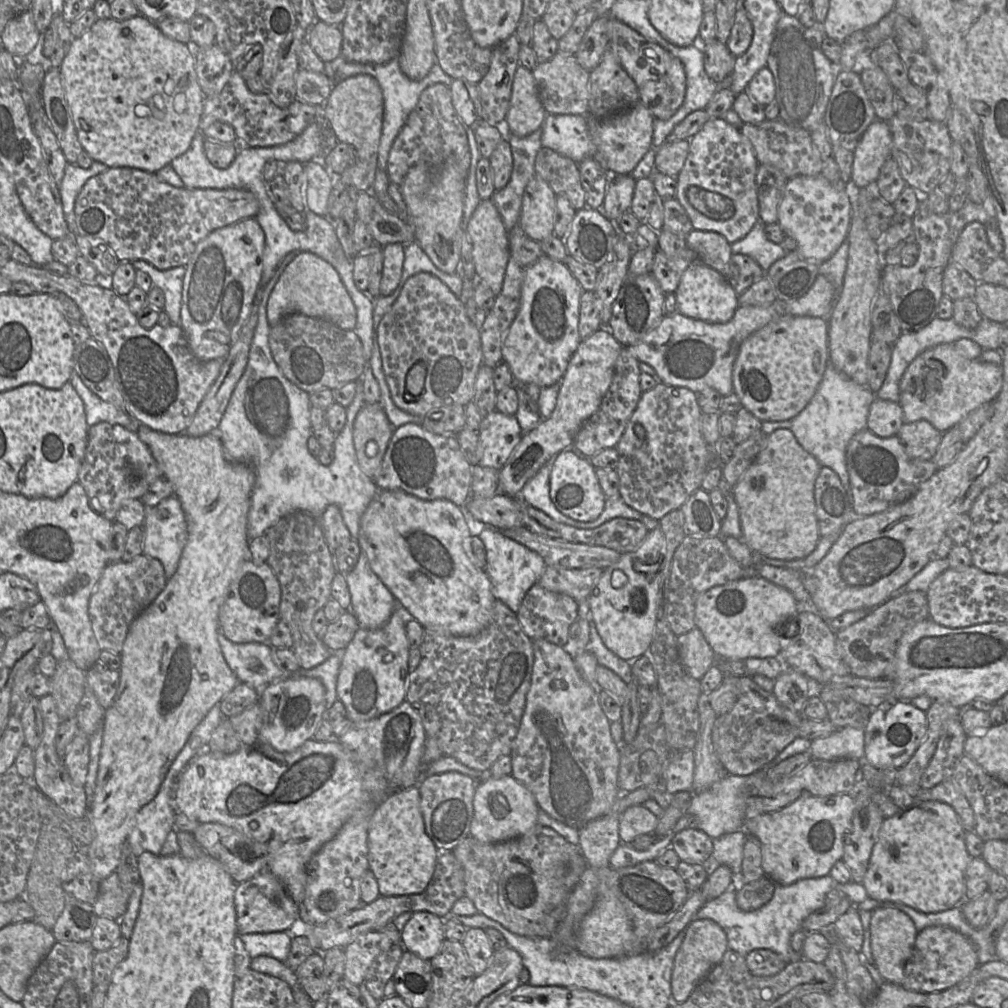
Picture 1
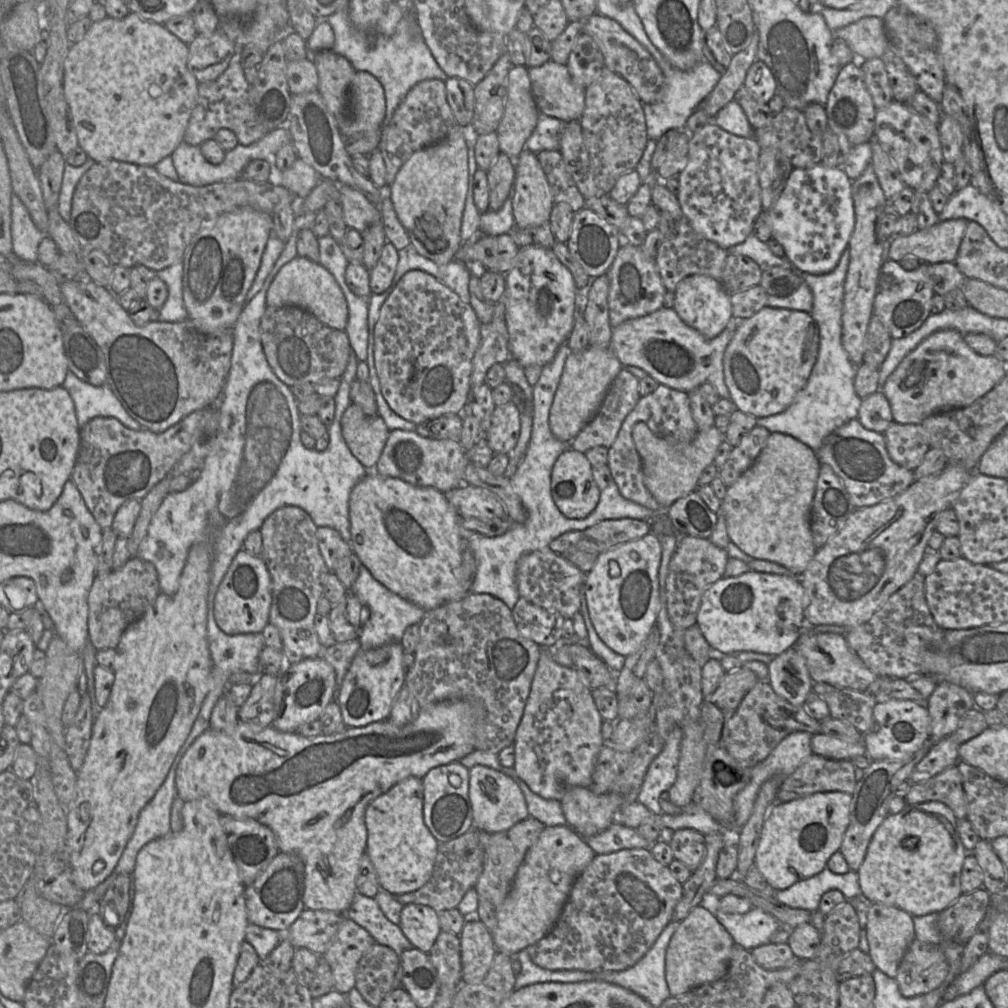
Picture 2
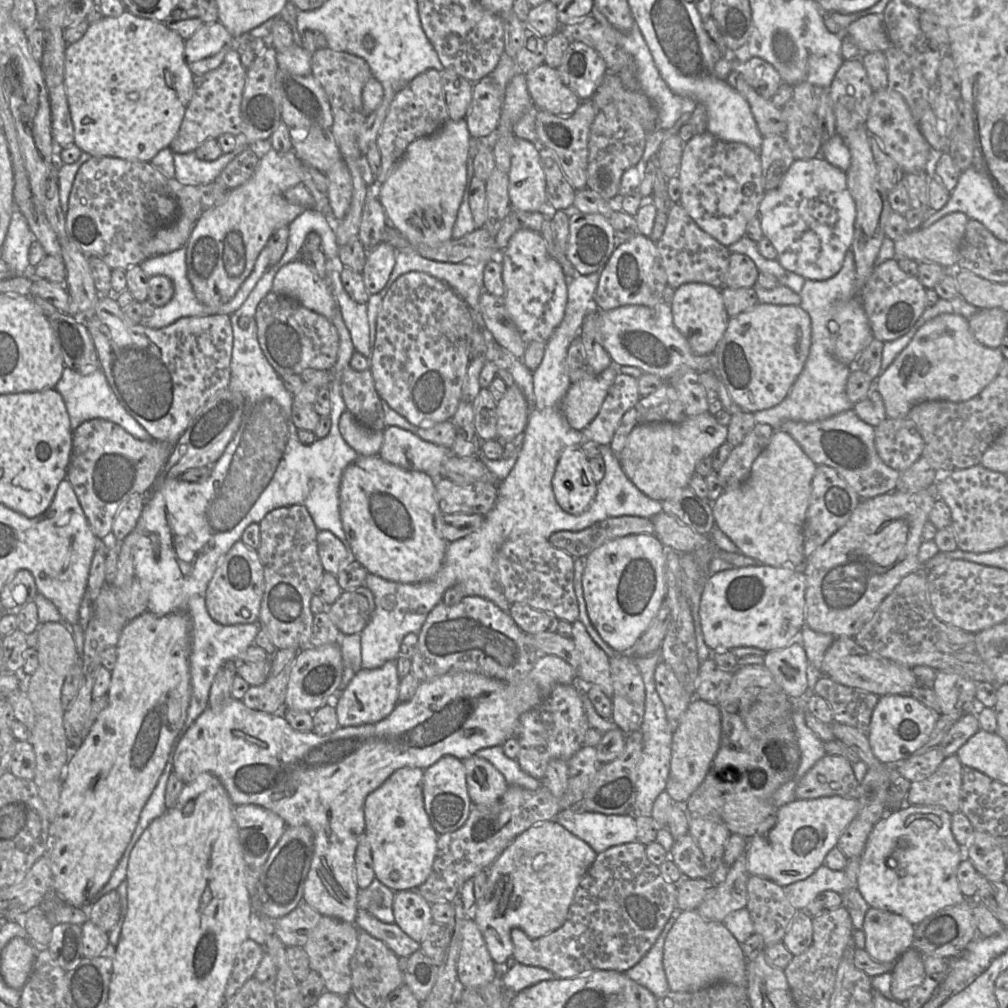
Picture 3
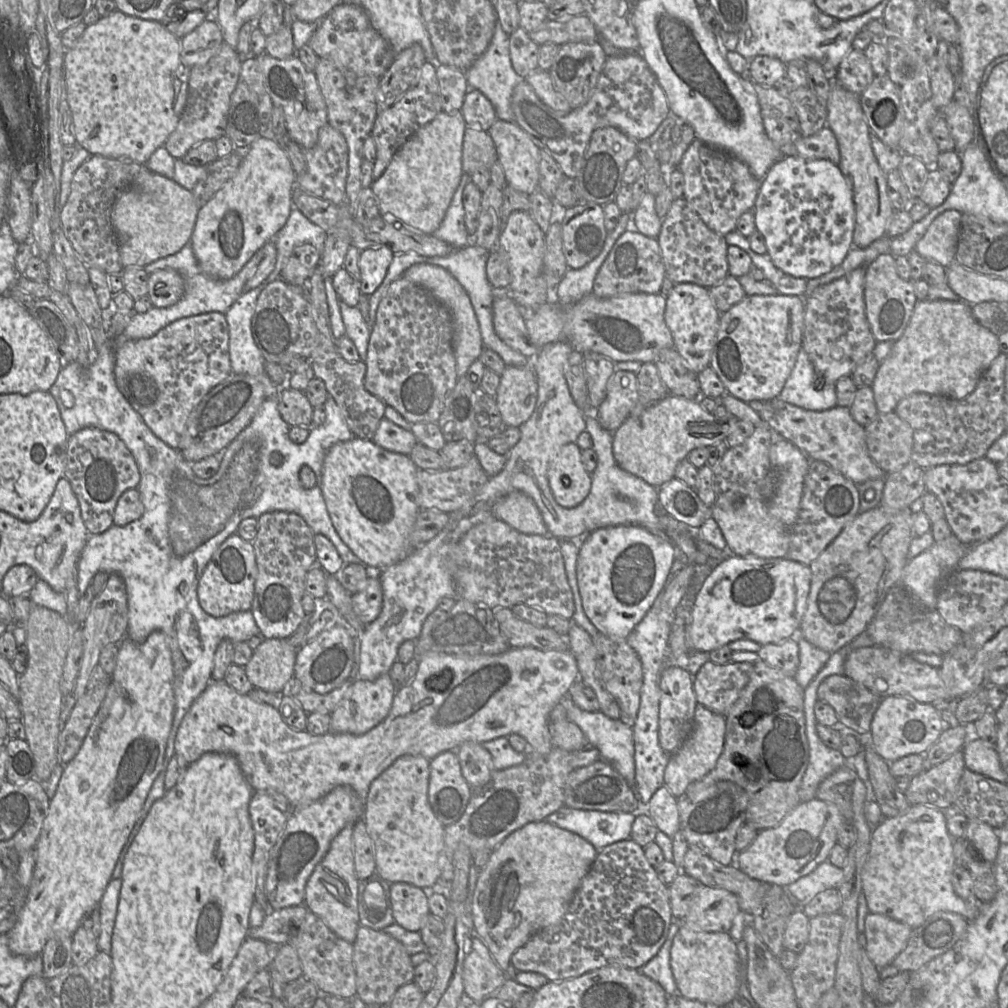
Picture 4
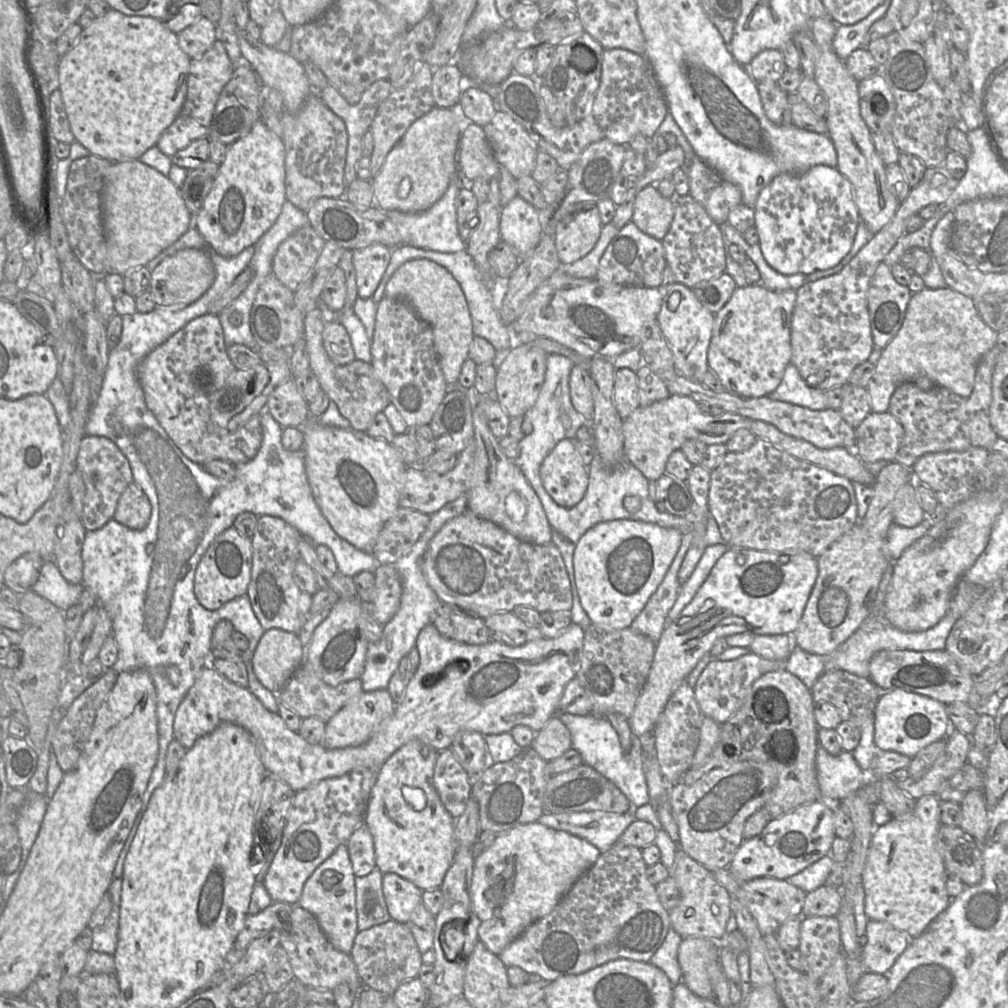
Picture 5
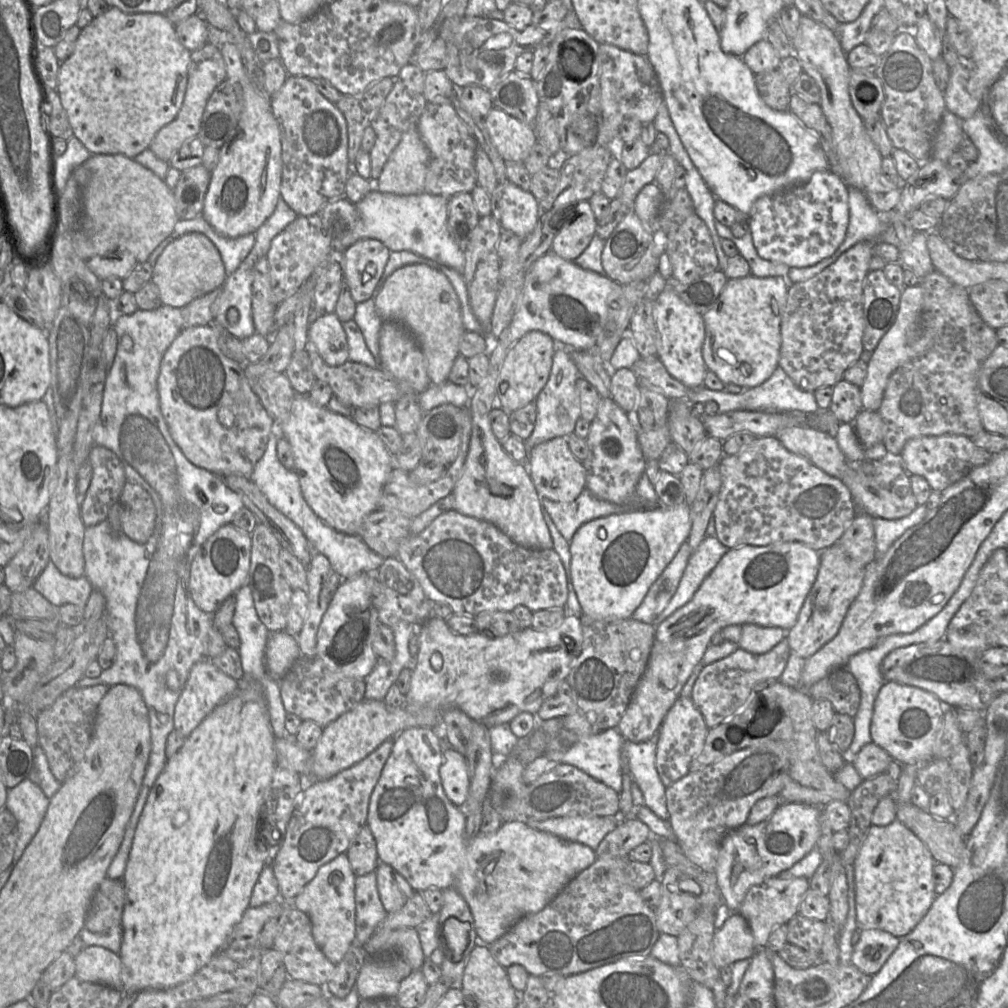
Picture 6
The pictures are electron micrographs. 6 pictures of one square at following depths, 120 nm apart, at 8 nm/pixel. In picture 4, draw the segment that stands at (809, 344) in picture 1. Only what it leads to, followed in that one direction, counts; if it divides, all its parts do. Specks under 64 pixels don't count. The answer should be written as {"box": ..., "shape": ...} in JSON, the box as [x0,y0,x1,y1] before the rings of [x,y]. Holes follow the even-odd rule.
{"box":[710,295,804,402],"shape":[[[746,295],[728,311],[721,313],[719,328],[712,350],[710,367],[725,387],[725,391],[743,402],[767,401],[776,398],[790,376],[804,330],[804,302],[795,295]]]}

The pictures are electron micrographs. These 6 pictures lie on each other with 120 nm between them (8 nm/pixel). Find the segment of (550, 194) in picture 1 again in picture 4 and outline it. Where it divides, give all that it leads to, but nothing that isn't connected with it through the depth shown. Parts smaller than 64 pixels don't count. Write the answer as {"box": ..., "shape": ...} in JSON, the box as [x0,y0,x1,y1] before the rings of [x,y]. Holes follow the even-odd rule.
{"box":[487,119,540,195],"shape":[[[497,119],[487,131],[501,164],[506,185],[530,195],[539,189],[540,148],[516,123]]]}

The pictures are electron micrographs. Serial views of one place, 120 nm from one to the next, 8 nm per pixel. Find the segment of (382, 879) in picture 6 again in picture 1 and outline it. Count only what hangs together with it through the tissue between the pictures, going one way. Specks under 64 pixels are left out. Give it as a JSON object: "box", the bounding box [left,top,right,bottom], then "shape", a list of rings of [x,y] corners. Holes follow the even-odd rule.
{"box":[401,911,445,960],"shape":[[[427,911],[412,913],[401,930],[402,946],[422,959],[431,960],[445,940],[443,921]]]}

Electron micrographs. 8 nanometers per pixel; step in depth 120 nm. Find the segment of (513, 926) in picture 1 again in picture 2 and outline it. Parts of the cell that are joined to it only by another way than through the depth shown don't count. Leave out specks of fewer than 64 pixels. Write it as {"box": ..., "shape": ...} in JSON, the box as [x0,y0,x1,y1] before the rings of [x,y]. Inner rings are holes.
{"box":[475,817,546,908],"shape":[[[528,817],[499,833],[478,832],[480,845],[484,853],[483,870],[475,884],[479,898],[488,900],[495,908],[501,906],[507,897],[519,866],[525,858],[527,851],[537,841],[546,825],[539,820]]]}

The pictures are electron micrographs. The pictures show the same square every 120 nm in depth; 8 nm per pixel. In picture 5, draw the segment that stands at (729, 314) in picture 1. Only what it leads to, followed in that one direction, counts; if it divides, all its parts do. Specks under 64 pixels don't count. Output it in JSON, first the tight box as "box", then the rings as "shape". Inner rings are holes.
{"box":[657,283,714,382],"shape":[[[674,283],[663,290],[663,300],[657,321],[673,354],[677,374],[701,382],[708,367],[708,347],[712,338],[714,314],[696,298],[692,289]]]}

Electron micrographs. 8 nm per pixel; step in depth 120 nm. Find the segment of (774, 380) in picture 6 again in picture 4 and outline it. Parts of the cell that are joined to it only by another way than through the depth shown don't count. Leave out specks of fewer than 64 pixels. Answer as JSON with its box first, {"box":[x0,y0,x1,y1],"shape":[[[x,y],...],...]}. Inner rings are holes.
{"box":[776,346,837,411],"shape":[[[801,346],[794,368],[786,380],[782,391],[776,398],[803,409],[813,411],[823,411],[837,406],[835,384],[825,385],[823,388],[818,390],[815,388],[816,379],[817,375],[815,373],[814,366],[811,363],[806,351]]]}

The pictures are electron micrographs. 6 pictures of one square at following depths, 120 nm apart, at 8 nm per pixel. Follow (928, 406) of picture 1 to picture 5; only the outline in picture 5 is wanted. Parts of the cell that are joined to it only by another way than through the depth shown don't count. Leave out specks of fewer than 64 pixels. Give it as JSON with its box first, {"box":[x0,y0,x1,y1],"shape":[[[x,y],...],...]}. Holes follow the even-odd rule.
{"box":[866,286,997,412],"shape":[[[948,286],[937,289],[924,287],[921,291],[912,293],[904,321],[894,338],[882,349],[866,387],[872,412],[887,412],[892,394],[905,382],[912,382],[923,390],[942,386],[963,398],[969,397],[974,388],[977,366],[983,356],[996,346],[997,334],[982,320],[972,298]]]}

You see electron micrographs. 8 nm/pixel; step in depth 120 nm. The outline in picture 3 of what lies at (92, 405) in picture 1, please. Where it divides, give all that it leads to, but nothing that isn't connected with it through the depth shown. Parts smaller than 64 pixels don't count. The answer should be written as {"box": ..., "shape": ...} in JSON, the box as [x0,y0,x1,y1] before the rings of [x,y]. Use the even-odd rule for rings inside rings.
{"box":[55,366,153,439],"shape":[[[65,366],[55,389],[63,397],[73,431],[86,420],[102,418],[120,425],[137,439],[153,439],[147,430],[145,430],[119,402],[101,368],[98,368],[89,374],[80,374]]]}

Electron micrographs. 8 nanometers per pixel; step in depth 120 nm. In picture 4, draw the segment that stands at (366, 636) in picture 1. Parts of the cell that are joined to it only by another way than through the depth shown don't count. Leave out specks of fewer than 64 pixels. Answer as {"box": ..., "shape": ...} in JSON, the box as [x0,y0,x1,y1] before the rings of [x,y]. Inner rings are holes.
{"box":[330,673,396,735],"shape":[[[388,673],[373,681],[356,679],[331,713],[330,732],[362,735],[381,723],[392,708],[396,689]]]}

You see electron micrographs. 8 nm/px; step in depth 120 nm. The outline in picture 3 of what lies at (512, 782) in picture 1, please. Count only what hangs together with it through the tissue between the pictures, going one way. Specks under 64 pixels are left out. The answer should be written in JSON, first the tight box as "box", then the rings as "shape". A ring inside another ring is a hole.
{"box":[462,755,509,805],"shape":[[[477,755],[462,761],[472,805],[492,805],[504,795],[509,785],[493,764]]]}

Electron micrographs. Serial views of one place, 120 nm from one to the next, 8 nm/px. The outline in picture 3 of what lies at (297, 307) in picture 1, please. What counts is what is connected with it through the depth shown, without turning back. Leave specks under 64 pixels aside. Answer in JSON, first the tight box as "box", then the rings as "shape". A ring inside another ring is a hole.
{"box":[271,259,339,321],"shape":[[[300,259],[280,268],[273,279],[271,291],[297,300],[330,321],[339,308],[327,281]]]}

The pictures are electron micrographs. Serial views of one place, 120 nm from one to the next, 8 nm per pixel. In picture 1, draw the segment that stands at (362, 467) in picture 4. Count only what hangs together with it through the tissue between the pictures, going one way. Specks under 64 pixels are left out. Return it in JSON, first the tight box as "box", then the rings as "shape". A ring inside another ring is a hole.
{"box":[357,490,495,637],"shape":[[[380,490],[368,505],[360,519],[357,542],[361,551],[367,556],[372,571],[380,578],[398,602],[407,611],[408,618],[418,621],[424,629],[443,629],[454,636],[468,637],[479,634],[491,622],[495,597],[491,591],[491,581],[484,569],[476,565],[472,551],[472,536],[464,518],[464,509],[444,499],[426,501],[400,490]]]}

